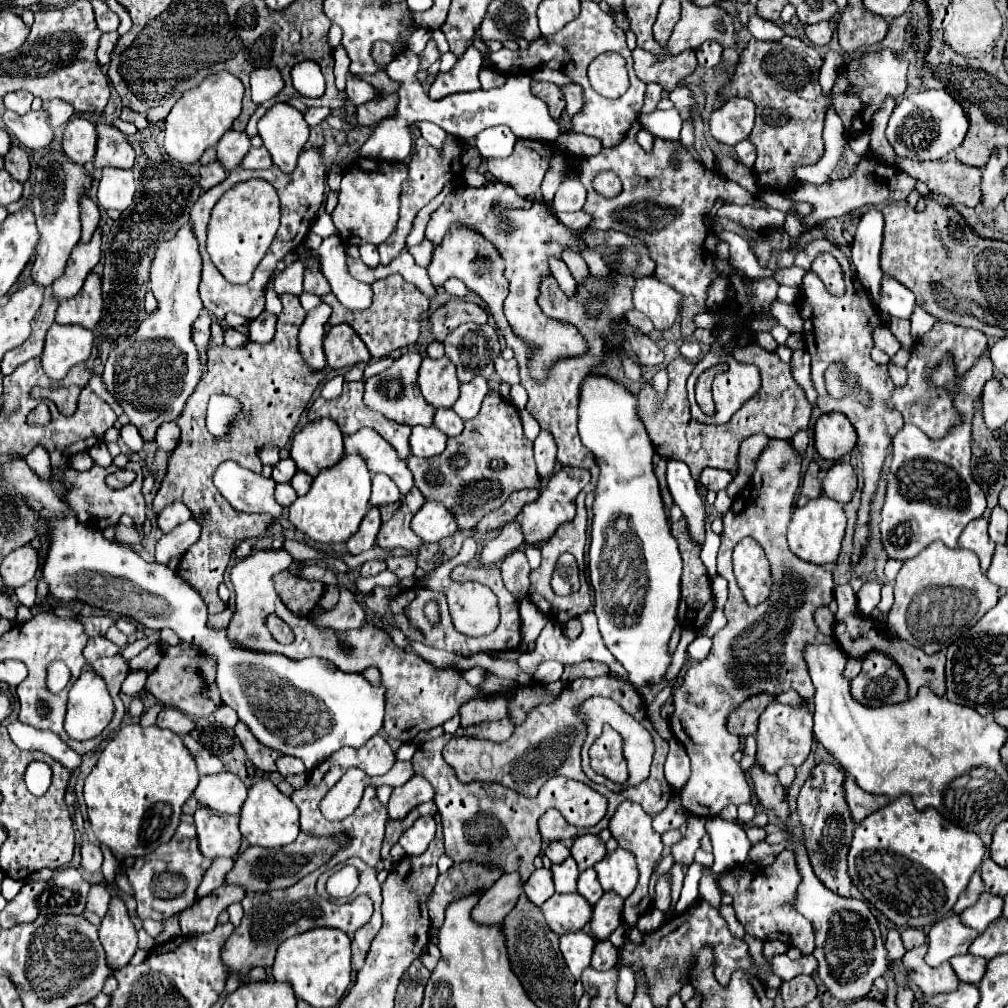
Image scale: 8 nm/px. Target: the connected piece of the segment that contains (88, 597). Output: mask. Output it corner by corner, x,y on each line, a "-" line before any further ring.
1,456
3,460
3,482
9,482
17,488
17,494
21,494
35,512
39,512
47,524
51,534
51,548
43,566
43,580
49,584
51,598
55,600
81,600
91,606
103,608
107,612
115,612
121,616
129,616
135,622
143,624
145,628
171,628
179,634
183,642
193,642
199,646
203,654
215,654
219,658
217,664
217,688
223,696
223,702
237,710
239,720
249,726
253,736
273,748
281,754
297,756
303,760
307,770
313,770
317,764
327,760
333,752
337,752
343,746
359,748
363,746
371,736
375,736
383,728
383,716
385,716
385,688
369,684
361,674
343,674
339,668
335,668
327,660
319,658
305,658
305,660
289,660
279,654
261,654
251,652
245,648
237,648
227,640
225,630
211,630
207,628
207,608
201,600
201,596
183,580
177,576
175,570
157,564
157,562
145,562
139,554
135,554
129,548
123,548
115,544
113,540
103,538
99,530
87,528
75,520
75,512
67,508
63,502
67,486
55,484
55,480
41,480
35,476
27,462
19,456

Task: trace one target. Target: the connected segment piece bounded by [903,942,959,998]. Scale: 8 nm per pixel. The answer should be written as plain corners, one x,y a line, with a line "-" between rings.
927,942
905,952
903,964
907,968
909,980
925,994
925,998
931,998
941,992
953,992
959,986
959,978
953,972
951,964
943,962
941,966
931,968
923,960
925,954
927,954

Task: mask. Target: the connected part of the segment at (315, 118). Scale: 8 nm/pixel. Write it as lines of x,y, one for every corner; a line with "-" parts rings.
307,108
305,112
305,120
309,126
317,126
323,118
327,118
331,110
329,108

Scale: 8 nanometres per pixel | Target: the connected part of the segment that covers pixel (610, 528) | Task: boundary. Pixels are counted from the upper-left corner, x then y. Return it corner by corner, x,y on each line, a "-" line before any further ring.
599,374
587,376
587,380
583,380
581,392
579,392
579,436
581,436
583,446
593,454
593,458
595,458
595,462
599,466
599,472
601,472
597,488
595,488
593,530
591,530
591,550
589,550
589,578
591,578
593,590
595,590
595,614
599,618
599,630
601,630
601,636
607,642
607,648
611,650
611,654
627,670
629,682
635,684
637,688
655,686
655,684
661,684
665,680
665,674
667,674
667,670
671,666
669,640
671,640
671,634
673,634
675,626
679,624
677,608
679,608
679,598
681,598
681,586
679,586
681,584
681,554
679,554
679,548
677,548
677,540
671,534
671,526
669,526
669,520
667,520
667,514
665,514
665,504
663,504
663,498
661,498
661,492
659,492
659,482
657,482
655,472
653,472
655,448
653,448
651,438
649,438
647,430
645,430
645,424
643,424
643,420
639,416
637,396
631,394
631,390
625,384
621,384
621,382
613,380
613,378
599,376

